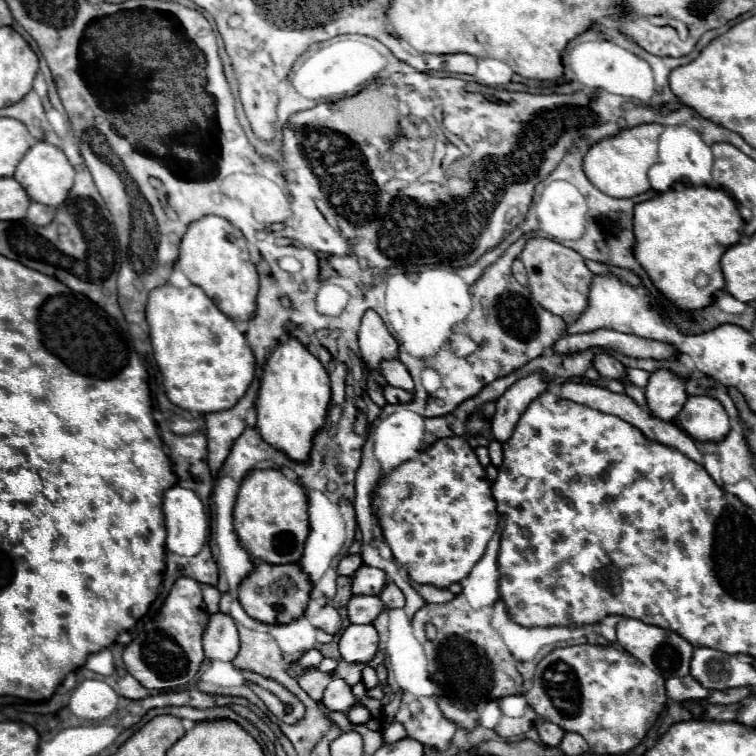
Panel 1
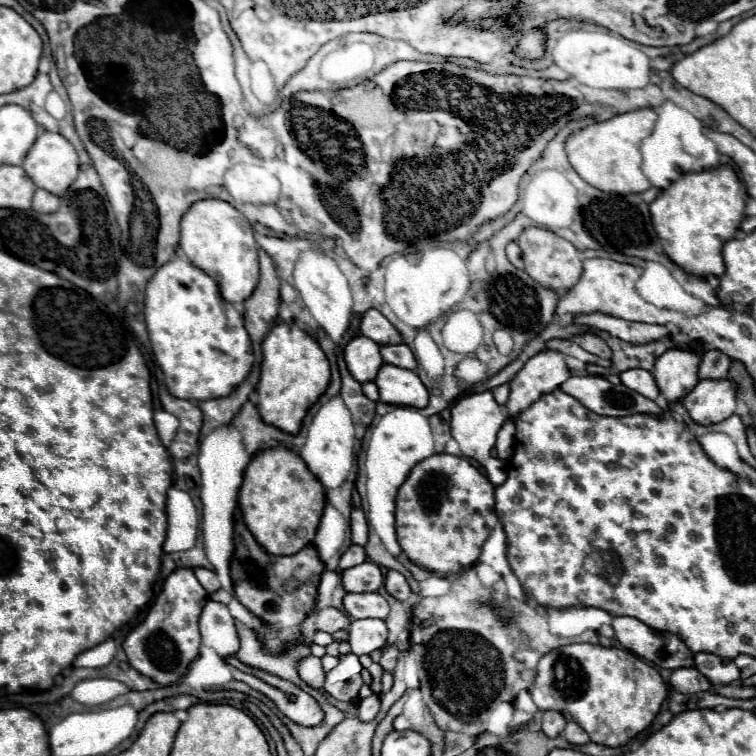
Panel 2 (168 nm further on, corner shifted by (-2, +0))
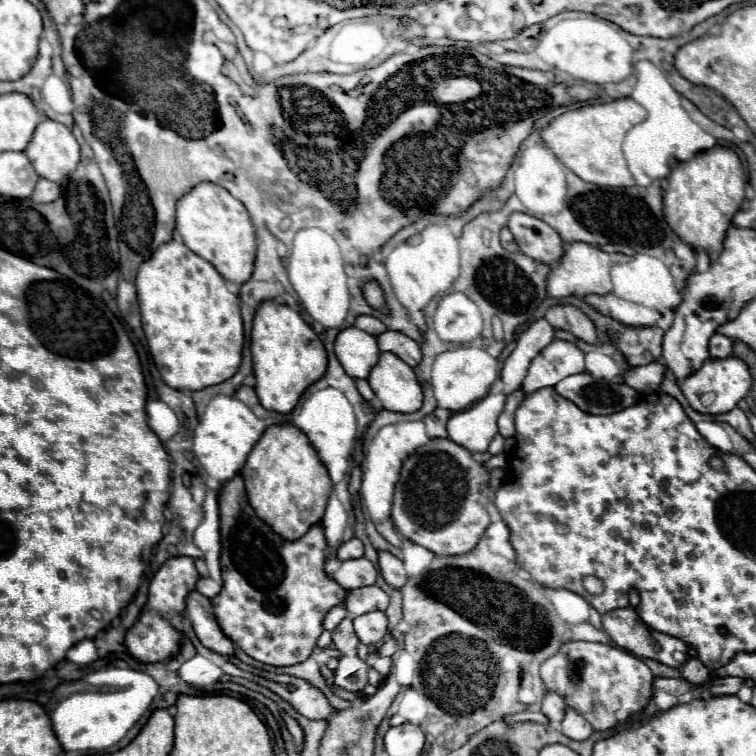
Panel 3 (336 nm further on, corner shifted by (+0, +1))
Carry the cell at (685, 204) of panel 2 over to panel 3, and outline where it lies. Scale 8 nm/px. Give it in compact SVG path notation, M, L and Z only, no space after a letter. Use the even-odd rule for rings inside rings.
M716 146L712 150L700 152L688 162L680 162L666 178L664 188L666 222L670 228L674 228L674 234L680 240L686 240L686 244L690 244L694 250L718 254L722 250L726 230L744 202L744 178L746 172L742 162L730 148Z

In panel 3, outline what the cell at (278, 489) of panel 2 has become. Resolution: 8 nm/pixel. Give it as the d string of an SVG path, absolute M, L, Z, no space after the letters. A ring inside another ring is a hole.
M292 424L270 426L256 442L242 468L246 496L258 518L266 522L284 540L302 538L310 526L324 516L326 502L332 492L332 482L308 438Z

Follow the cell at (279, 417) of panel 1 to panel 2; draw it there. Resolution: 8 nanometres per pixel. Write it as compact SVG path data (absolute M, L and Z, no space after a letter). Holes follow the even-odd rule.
M278 321L270 327L262 341L262 365L258 381L258 411L264 423L282 429L284 433L296 435L302 419L312 403L326 391L330 383L330 365L320 345L302 331L296 323Z

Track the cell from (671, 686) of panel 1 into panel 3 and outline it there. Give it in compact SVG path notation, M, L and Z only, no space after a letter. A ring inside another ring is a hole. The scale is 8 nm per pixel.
M688 658L688 660L682 664L680 672L682 672L682 678L684 678L684 680L688 680L688 682L692 682L692 684L696 684L696 686L706 684L706 682L710 680L710 670L708 670L698 658Z

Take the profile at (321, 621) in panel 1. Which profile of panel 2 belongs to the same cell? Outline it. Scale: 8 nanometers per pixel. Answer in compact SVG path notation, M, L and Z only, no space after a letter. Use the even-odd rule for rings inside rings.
M334 607L322 609L316 615L316 627L318 627L318 631L326 631L326 633L334 633L338 629L348 629L350 623L352 623L352 619L344 611L334 609Z

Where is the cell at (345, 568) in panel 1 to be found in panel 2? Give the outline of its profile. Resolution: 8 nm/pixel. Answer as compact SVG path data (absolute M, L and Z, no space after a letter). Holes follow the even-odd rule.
M352 545L344 555L342 555L342 559L340 559L340 571L342 569L348 569L348 567L354 567L354 565L360 565L360 563L364 563L366 561L366 553L364 553L364 547L360 547L360 545Z

